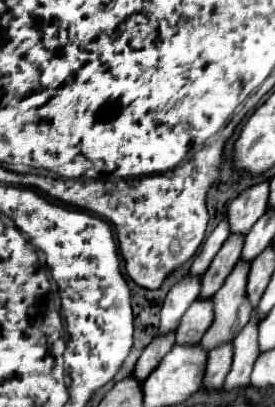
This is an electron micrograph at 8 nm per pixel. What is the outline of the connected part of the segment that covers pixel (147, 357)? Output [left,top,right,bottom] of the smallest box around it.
[133,334,175,384]

